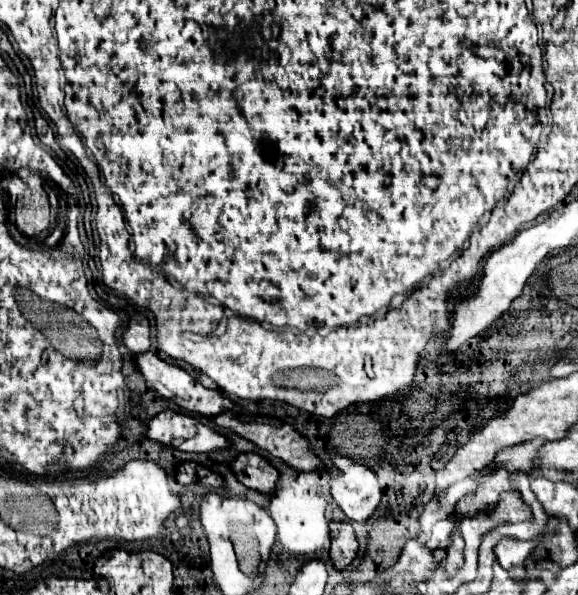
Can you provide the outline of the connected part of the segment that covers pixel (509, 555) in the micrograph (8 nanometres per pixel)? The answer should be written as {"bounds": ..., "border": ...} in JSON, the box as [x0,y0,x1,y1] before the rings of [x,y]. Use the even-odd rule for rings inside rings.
{"bounds":[495,536,539,570],"border":[[[505,536],[495,546],[495,552],[497,552],[497,558],[501,560],[501,566],[505,570],[511,570],[515,566],[523,566],[537,544],[539,540],[517,540],[517,538]]]}

